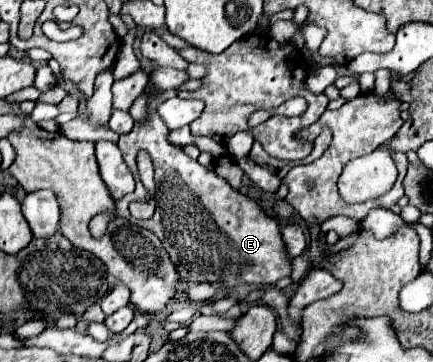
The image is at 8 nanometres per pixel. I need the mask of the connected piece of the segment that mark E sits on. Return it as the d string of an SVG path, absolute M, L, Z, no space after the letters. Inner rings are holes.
M148 105L146 107L146 119L136 121L134 129L128 135L120 135L120 151L134 173L134 159L140 149L148 151L154 169L156 169L156 183L158 183L158 207L154 217L146 221L138 221L140 227L146 227L154 231L168 251L170 259L178 267L180 277L186 277L188 281L200 283L200 281L224 281L224 283L276 283L284 277L290 277L292 273L292 259L286 251L280 225L276 219L264 215L264 211L258 207L258 203L240 191L234 191L222 177L218 177L210 167L202 167L198 161L190 159L182 145L174 145L168 141L168 127L162 123L158 111Z

